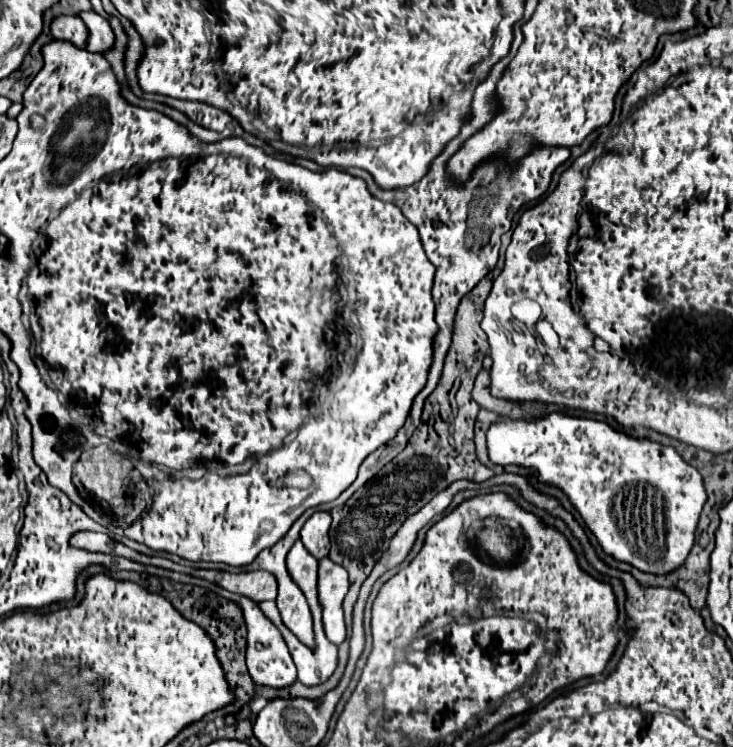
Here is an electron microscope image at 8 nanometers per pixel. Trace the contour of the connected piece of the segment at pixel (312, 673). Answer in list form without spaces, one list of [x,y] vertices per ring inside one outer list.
[[[260,602],[260,610],[282,632],[282,636],[290,648],[290,654],[294,658],[294,664],[298,668],[298,680],[308,686],[328,680],[328,676],[334,672],[336,662],[338,662],[338,648],[330,642],[326,646],[318,644],[318,654],[316,654],[312,648],[308,648],[298,638],[294,638],[294,634],[282,624],[278,610],[266,610],[266,602]]]

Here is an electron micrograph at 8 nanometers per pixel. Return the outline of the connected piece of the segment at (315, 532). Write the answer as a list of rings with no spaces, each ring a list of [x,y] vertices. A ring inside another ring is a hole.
[[[314,512],[306,520],[306,524],[302,526],[302,532],[300,532],[302,544],[318,560],[328,556],[328,552],[330,552],[330,536],[328,536],[330,522],[332,522],[330,512]]]

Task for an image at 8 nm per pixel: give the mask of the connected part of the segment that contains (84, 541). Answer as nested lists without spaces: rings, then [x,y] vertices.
[[[76,532],[70,538],[70,544],[74,548],[82,548],[88,552],[102,552],[102,554],[112,554],[116,552],[116,540],[112,540],[106,534],[98,534],[98,532]]]

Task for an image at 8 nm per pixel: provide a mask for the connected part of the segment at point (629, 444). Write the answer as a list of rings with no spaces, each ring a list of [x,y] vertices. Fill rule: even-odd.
[[[552,412],[550,416],[536,422],[500,418],[498,424],[490,426],[486,438],[488,456],[494,464],[526,466],[534,470],[542,482],[560,486],[576,510],[582,514],[604,552],[652,574],[668,574],[686,560],[694,544],[694,530],[700,518],[700,510],[706,502],[706,492],[700,472],[694,466],[686,464],[674,448],[660,446],[650,440],[630,438],[622,432],[616,432],[606,422],[594,418],[576,418],[562,412]],[[616,496],[620,504],[620,520],[610,506],[614,504]]]

